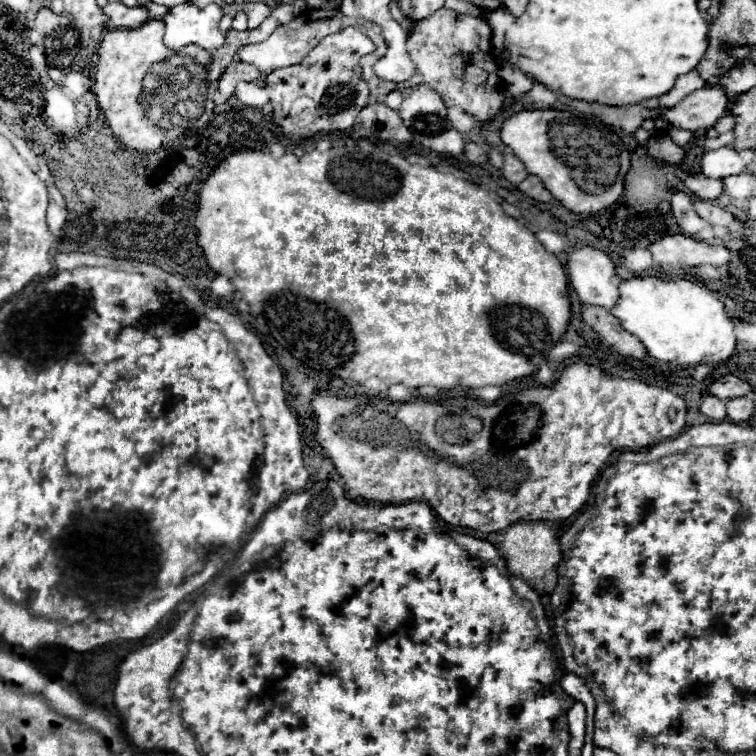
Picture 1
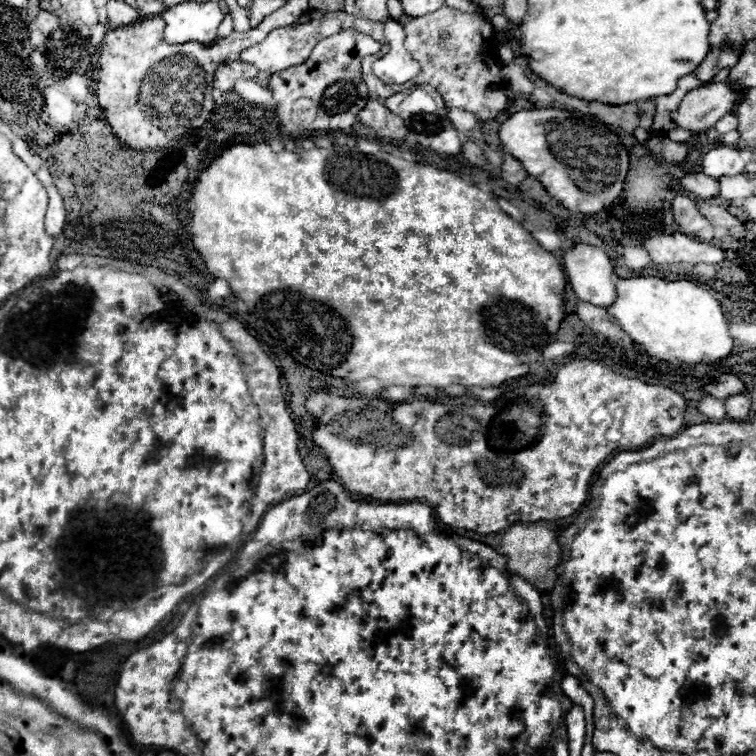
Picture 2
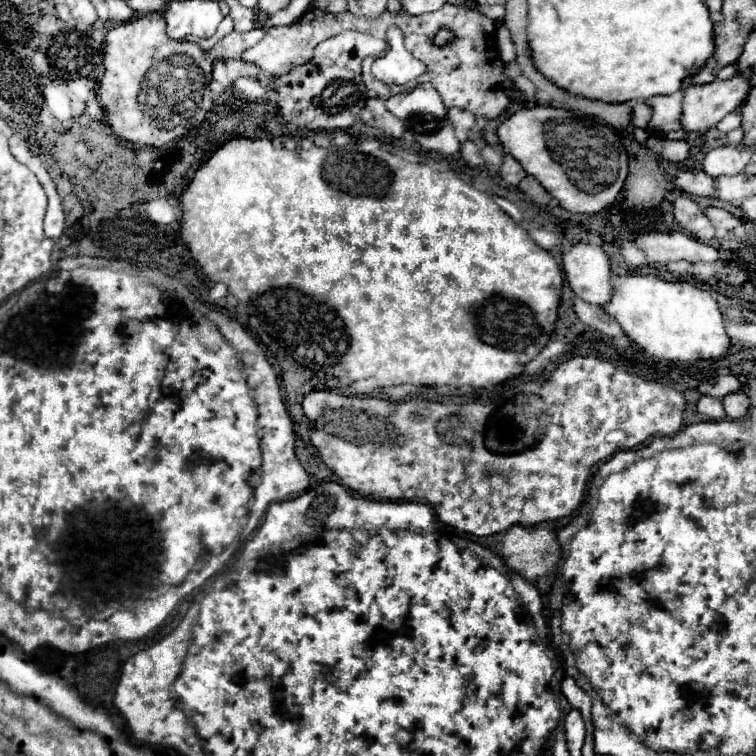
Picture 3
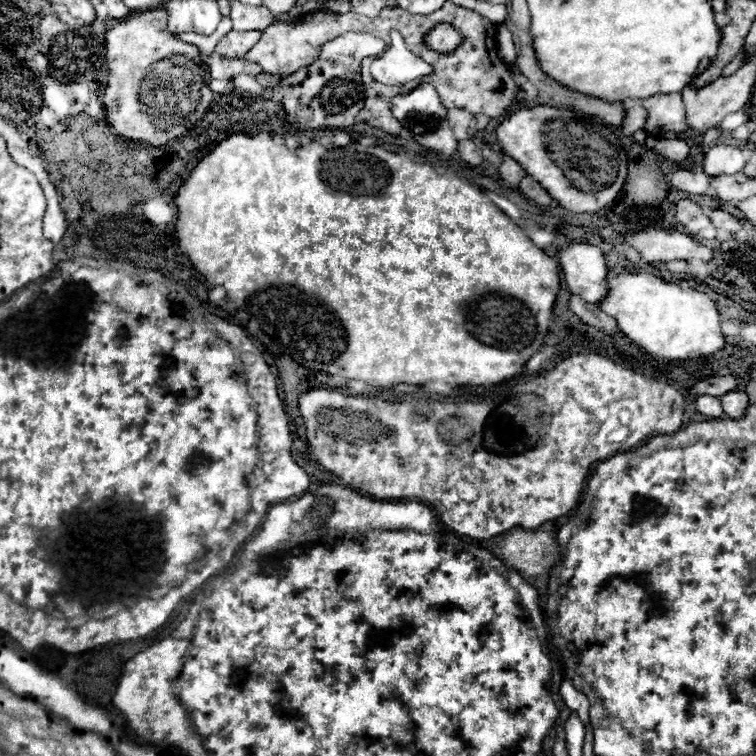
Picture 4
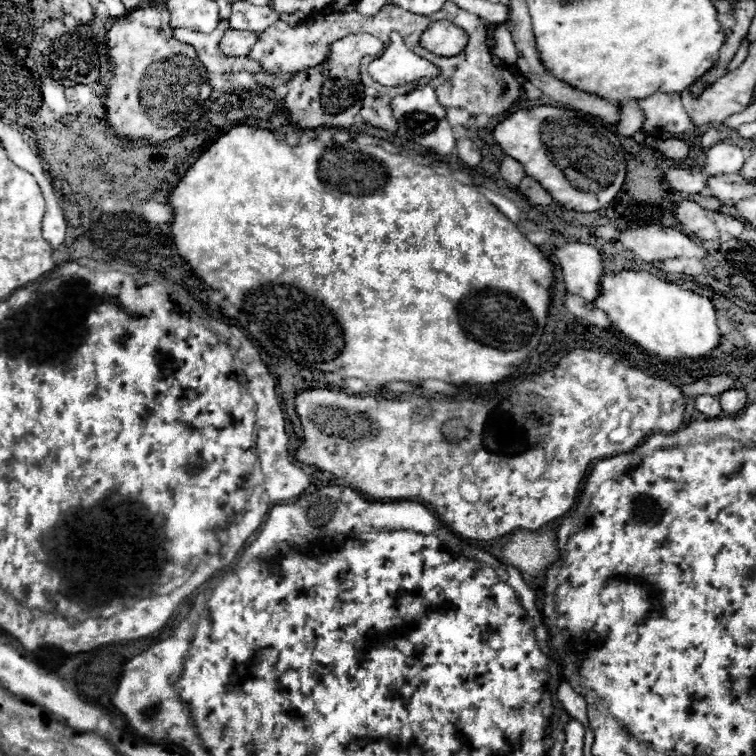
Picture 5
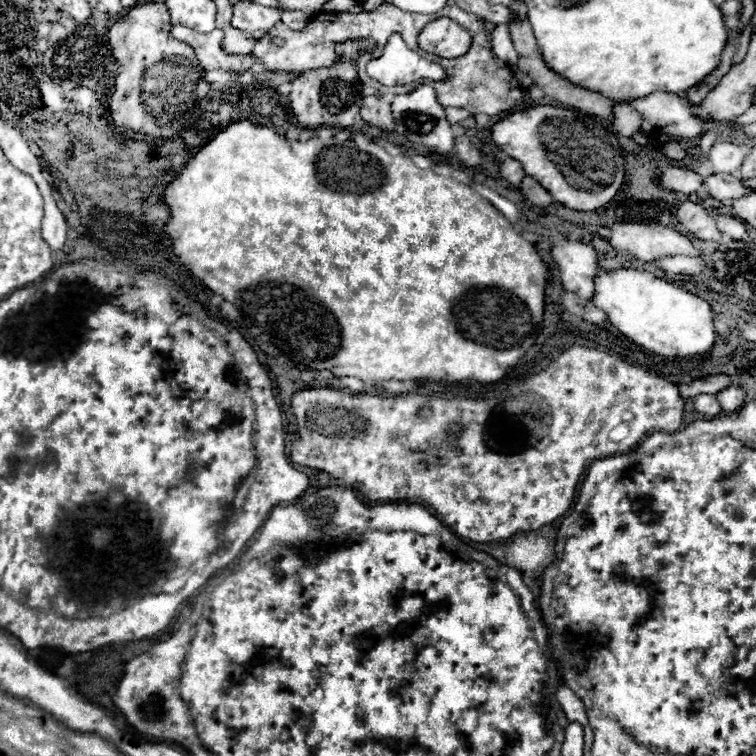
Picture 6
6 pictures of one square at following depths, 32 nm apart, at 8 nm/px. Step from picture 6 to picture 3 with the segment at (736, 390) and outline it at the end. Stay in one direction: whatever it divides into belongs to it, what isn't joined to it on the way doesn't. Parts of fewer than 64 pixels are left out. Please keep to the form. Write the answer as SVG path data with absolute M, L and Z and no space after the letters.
M736 392L736 394L728 394L724 400L724 412L728 418L744 418L750 410L750 398L744 392Z

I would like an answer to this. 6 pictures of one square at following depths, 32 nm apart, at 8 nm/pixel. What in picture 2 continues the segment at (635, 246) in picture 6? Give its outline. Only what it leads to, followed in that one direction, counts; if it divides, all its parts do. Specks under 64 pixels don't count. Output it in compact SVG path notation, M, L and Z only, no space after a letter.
M686 234L652 236L644 242L654 264L720 264L726 260L726 250L688 238Z

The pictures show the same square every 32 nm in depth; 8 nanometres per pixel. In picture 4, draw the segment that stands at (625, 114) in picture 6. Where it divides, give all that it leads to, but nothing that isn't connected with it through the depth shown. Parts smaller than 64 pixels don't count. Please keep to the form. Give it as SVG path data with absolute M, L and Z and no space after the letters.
M626 110L626 122L620 128L622 134L634 134L636 130L640 130L646 124L646 110Z

